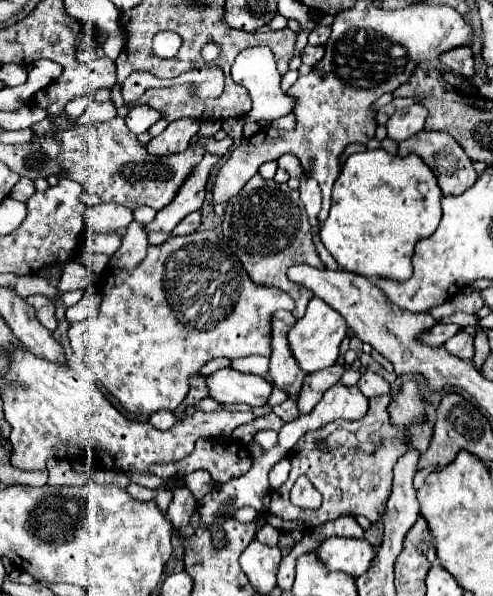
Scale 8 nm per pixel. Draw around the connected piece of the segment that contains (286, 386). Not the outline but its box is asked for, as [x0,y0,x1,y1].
[269,311,305,395]

